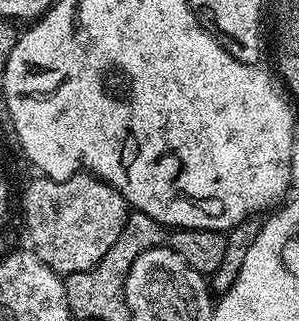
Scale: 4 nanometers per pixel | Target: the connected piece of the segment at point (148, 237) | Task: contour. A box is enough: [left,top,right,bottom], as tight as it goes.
[97,210,227,277]

